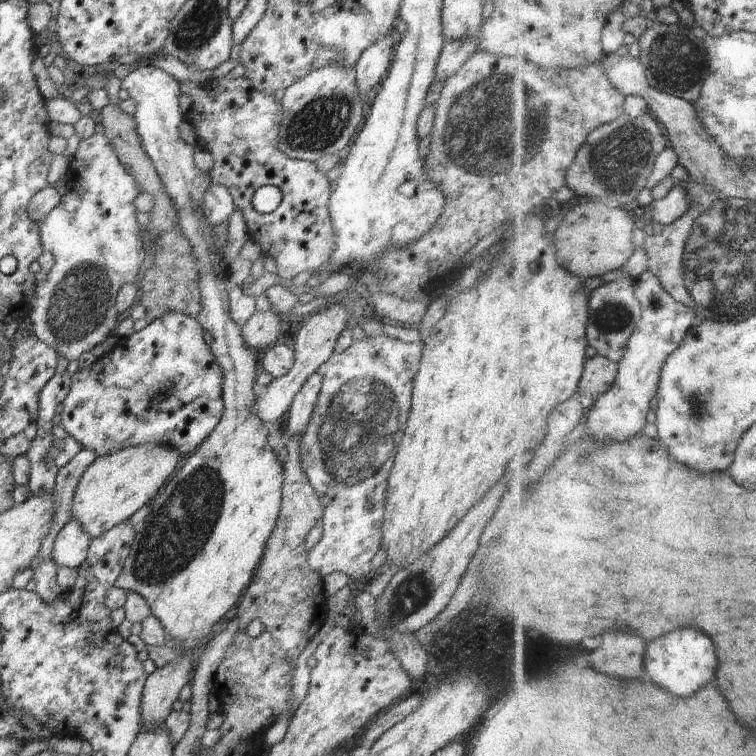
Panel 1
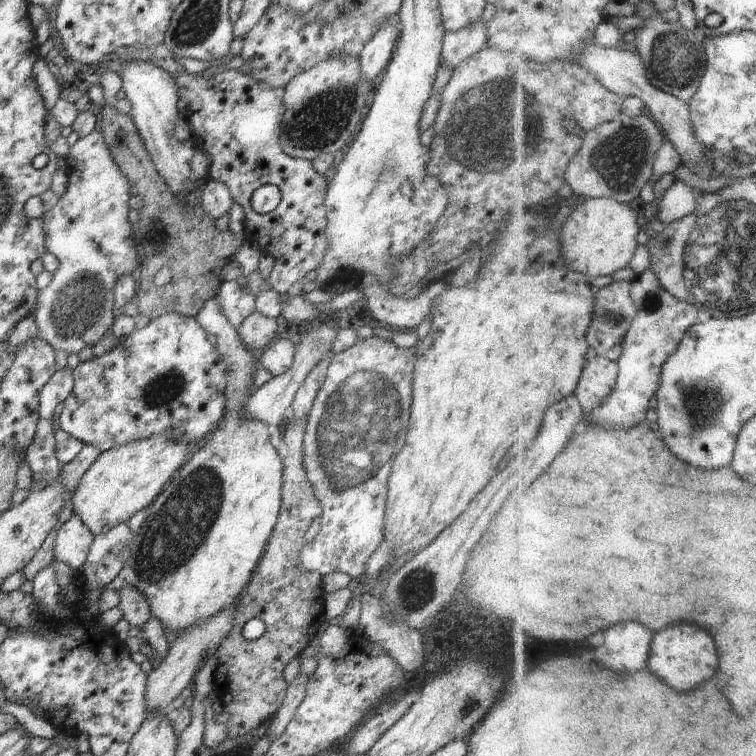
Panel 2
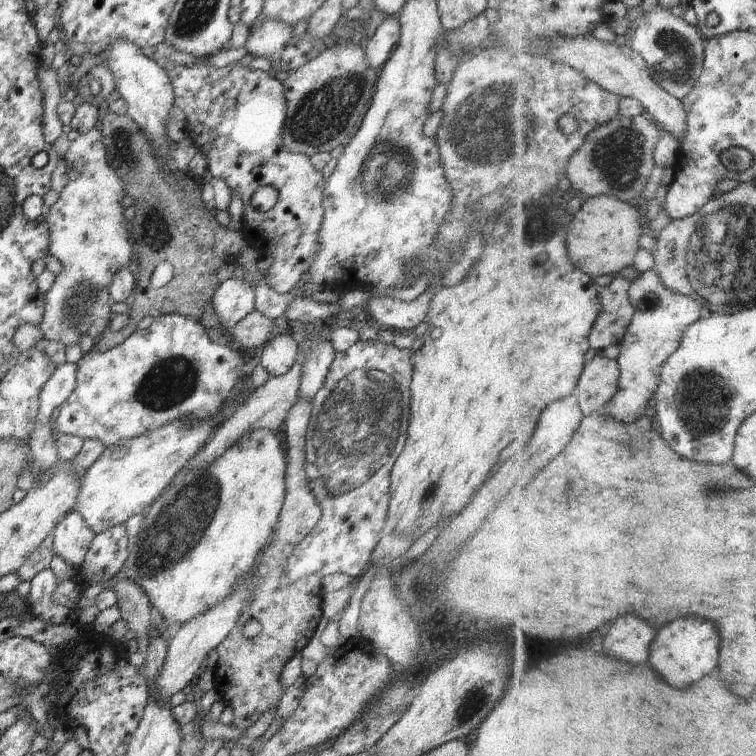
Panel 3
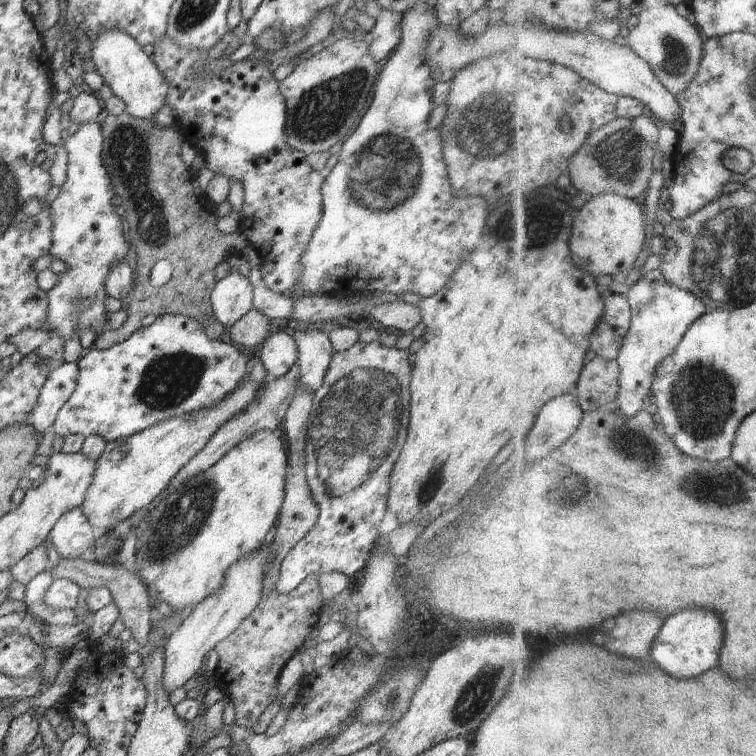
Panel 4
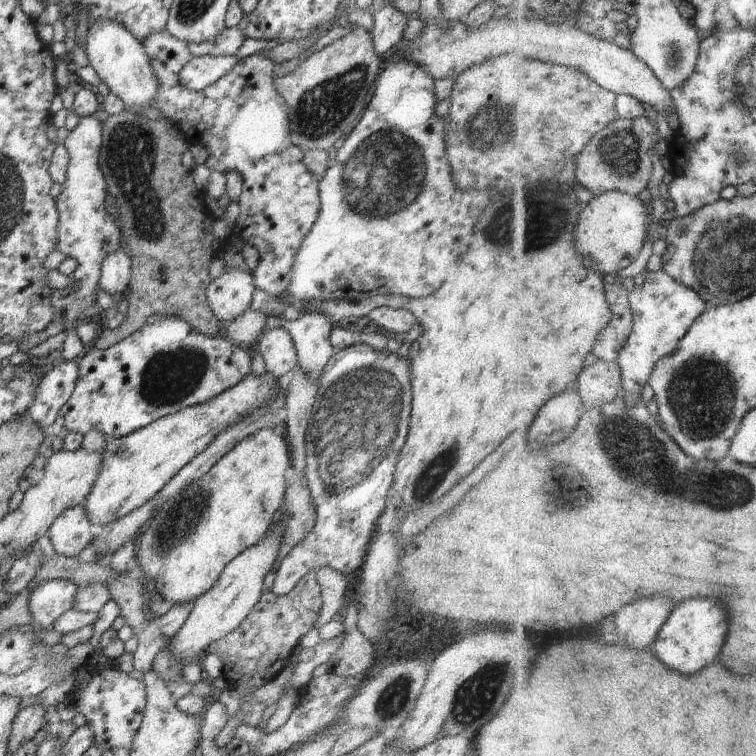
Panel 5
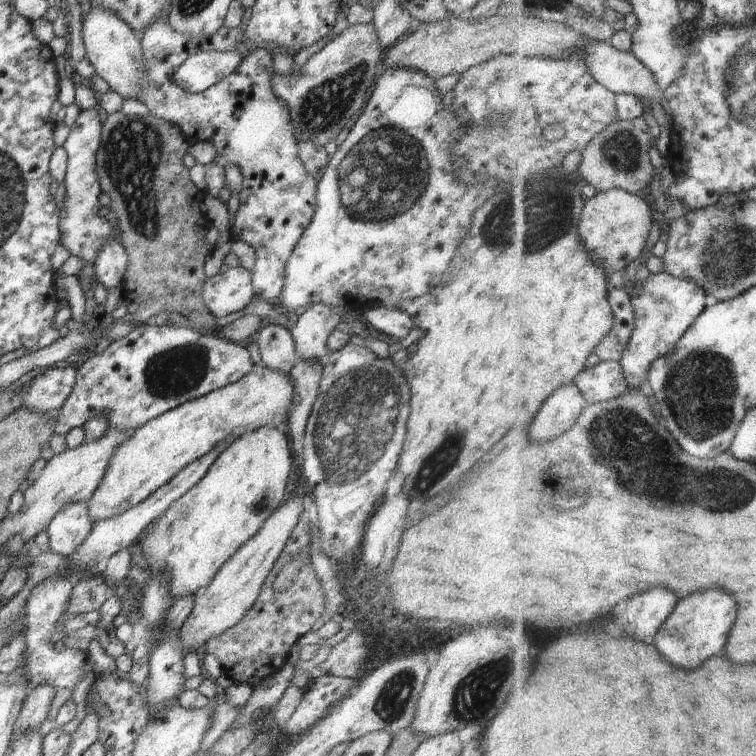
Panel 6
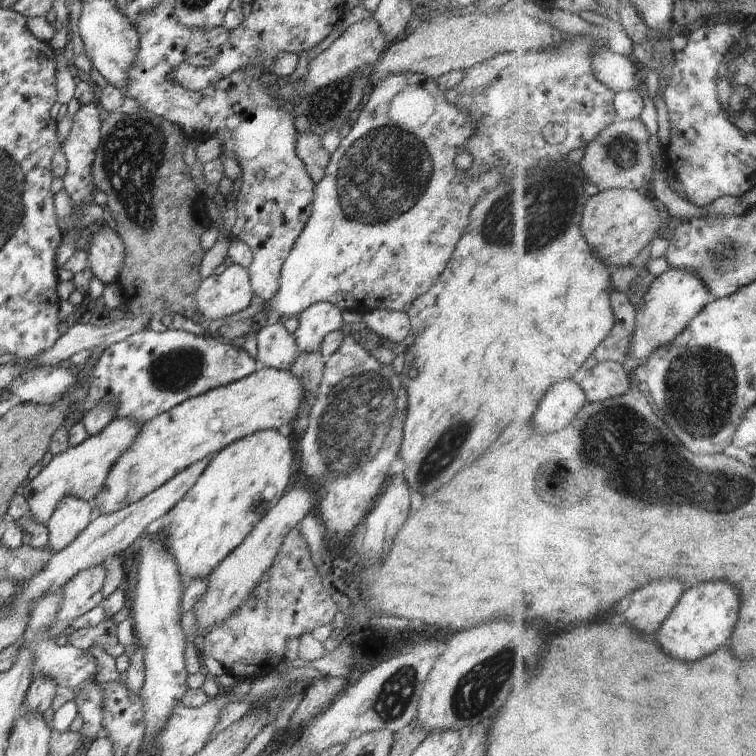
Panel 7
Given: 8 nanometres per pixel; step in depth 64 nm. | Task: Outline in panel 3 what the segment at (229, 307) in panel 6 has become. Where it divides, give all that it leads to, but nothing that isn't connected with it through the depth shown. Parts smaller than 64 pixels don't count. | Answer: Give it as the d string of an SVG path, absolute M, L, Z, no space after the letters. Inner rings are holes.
M238 274L217 286L211 304L222 325L230 330L255 310L255 289Z

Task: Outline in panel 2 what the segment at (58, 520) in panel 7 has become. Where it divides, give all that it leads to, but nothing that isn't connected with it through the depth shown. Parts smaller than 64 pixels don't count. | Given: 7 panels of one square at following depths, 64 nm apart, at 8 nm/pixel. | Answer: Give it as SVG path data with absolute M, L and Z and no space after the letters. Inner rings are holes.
M73 514L56 532L53 546L55 560L64 562L75 570L79 569L86 562L94 537L84 522Z

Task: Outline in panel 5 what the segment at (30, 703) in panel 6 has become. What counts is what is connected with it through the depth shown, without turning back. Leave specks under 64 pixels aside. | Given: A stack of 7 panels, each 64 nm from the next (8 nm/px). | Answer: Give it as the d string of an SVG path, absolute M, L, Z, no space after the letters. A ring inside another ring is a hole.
M42 704L28 706L28 708L18 711L14 722L11 724L12 732L8 736L9 755L14 754L22 742L28 742L36 736L44 724L44 714L46 714L46 707Z

